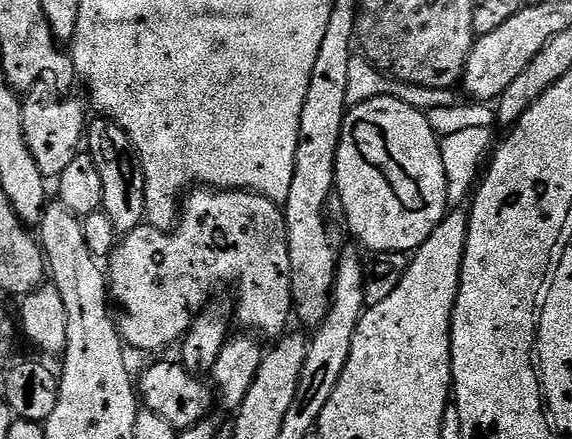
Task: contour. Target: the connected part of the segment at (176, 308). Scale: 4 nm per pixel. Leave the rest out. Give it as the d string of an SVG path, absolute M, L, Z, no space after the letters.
M212 186L194 187L180 205L179 219L172 234L144 222L120 237L112 256L107 260L107 279L110 297L116 307L117 304L121 307L117 331L130 349L161 352L173 343L174 347L188 332L197 313L210 303L212 296L209 295L213 288L228 280L241 280L241 289L237 292L238 318L247 327L258 328L262 337L280 338L286 335L285 323L289 316L291 320L294 311L291 254L287 246L287 222L282 205L258 192L218 190Z

